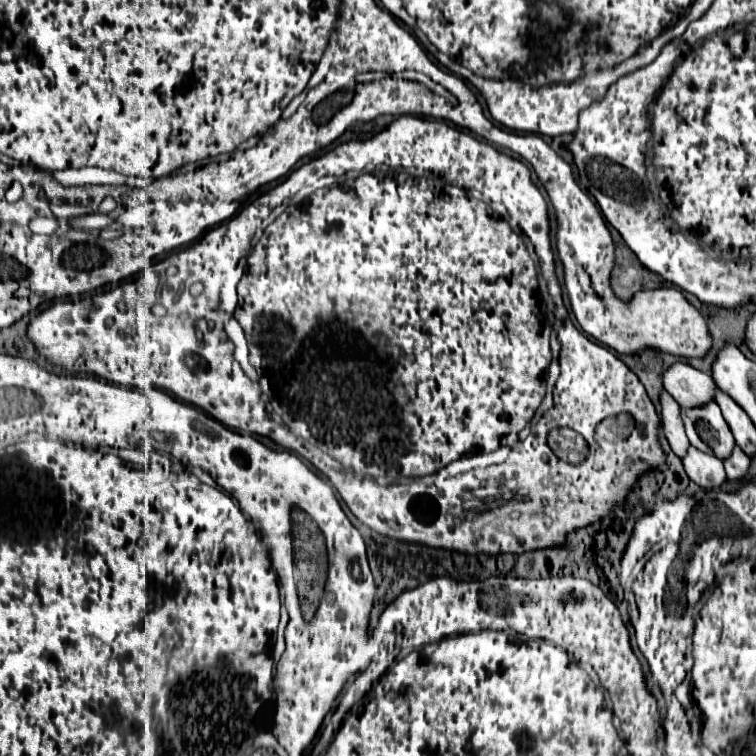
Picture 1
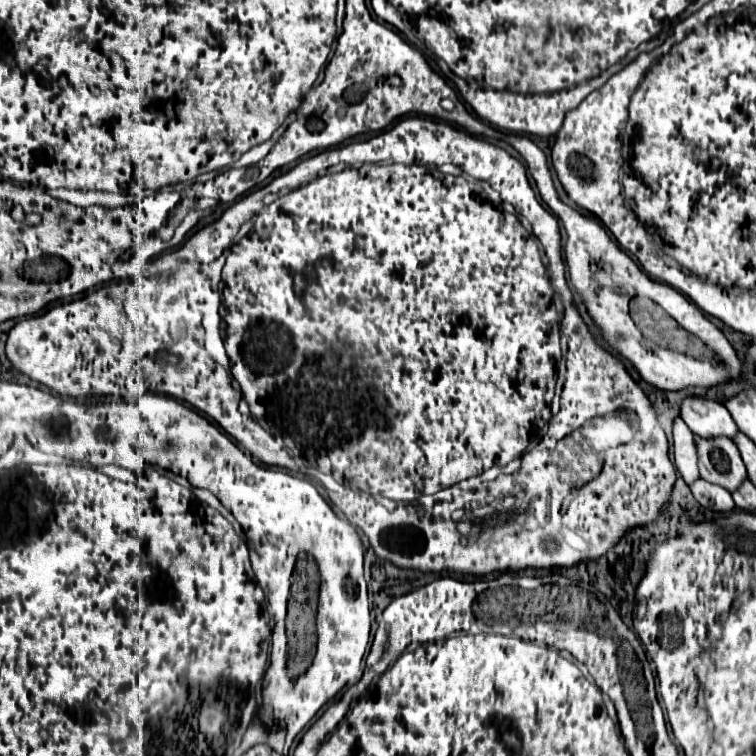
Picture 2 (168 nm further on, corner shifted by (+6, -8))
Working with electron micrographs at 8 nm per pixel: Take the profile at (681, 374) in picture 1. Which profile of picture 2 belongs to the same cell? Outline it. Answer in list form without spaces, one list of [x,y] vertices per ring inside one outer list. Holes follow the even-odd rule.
[[[702,397],[682,401],[682,419],[700,437],[728,437],[738,435],[738,427],[722,403]]]

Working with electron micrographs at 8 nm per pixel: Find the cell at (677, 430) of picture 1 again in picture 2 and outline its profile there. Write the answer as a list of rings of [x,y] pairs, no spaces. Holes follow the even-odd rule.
[[[680,417],[674,421],[674,459],[676,459],[676,469],[680,471],[680,475],[684,477],[688,485],[700,477],[698,453],[694,447],[694,433],[688,429],[688,425]]]

